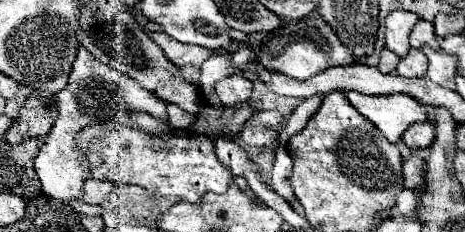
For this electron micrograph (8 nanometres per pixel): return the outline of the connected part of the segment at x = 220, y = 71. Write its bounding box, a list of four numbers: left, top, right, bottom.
[199,55,237,107]

